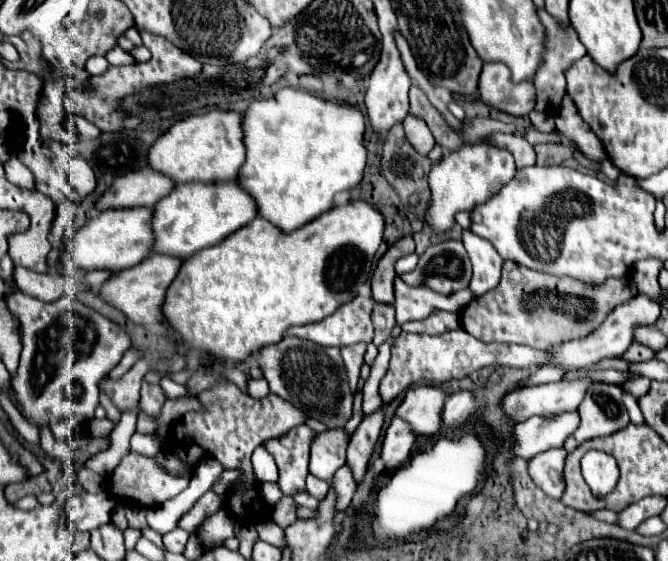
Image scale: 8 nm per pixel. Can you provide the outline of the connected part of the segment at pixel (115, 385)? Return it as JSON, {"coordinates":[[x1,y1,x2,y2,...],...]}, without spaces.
{"coordinates":[[139,360,133,364,133,368,117,382,103,378,101,380,101,388,111,396,111,400,119,406,119,410,129,410,133,406,137,406,139,402,139,390,141,390,141,382,143,376,149,372,149,362,147,360]]}

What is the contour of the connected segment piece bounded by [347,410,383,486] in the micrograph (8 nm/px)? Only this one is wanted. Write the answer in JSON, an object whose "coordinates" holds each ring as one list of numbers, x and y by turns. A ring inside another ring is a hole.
{"coordinates":[[379,410,377,414,365,416,359,428,351,436,349,450,347,450,347,466,351,468,357,486,363,482,363,476,369,466,369,458,381,434,381,426,383,426,383,410]]}

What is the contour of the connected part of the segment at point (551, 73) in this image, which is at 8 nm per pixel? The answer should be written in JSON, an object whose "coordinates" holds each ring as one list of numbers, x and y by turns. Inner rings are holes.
{"coordinates":[[543,8,537,10,541,24,545,26,545,52,543,52,543,62,535,74,535,88,537,88,537,110,543,114,551,114,557,110,557,106,561,104,561,98,565,96,565,70,571,66,573,60,585,56,585,46,581,46,577,42,577,34,573,30,573,26,569,26,569,34,561,36,557,42,551,42,551,30,553,32,561,32,557,30,557,22,553,22,553,18,549,18,549,14,545,14]]}

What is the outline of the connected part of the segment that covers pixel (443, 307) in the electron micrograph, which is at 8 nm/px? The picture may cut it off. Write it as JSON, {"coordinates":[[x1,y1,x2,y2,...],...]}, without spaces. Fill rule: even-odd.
{"coordinates":[[395,278,395,312,397,322,409,322,409,320,423,320,431,316,433,312,461,312,469,300,473,298,473,292,469,288,443,296,433,292,427,286,411,288,401,278]]}

